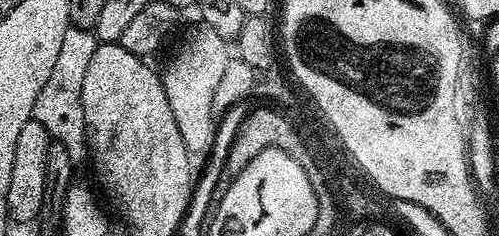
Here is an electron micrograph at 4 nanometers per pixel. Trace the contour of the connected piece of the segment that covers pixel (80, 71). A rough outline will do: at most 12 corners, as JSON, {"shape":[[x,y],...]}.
{"shape":[[69,26],[32,118],[76,165],[88,159],[84,76],[93,31]]}

